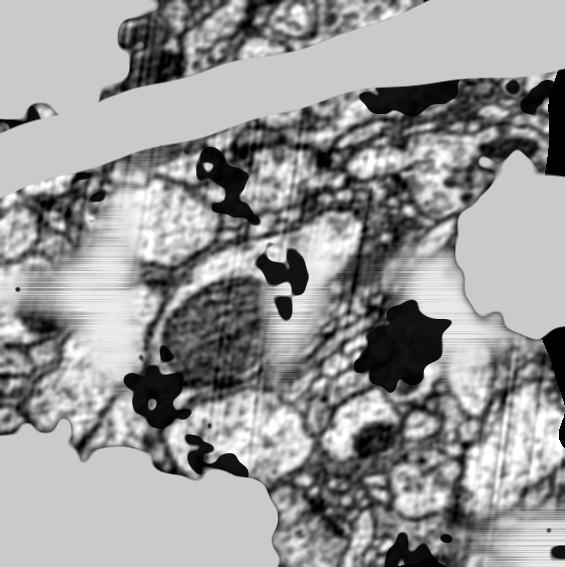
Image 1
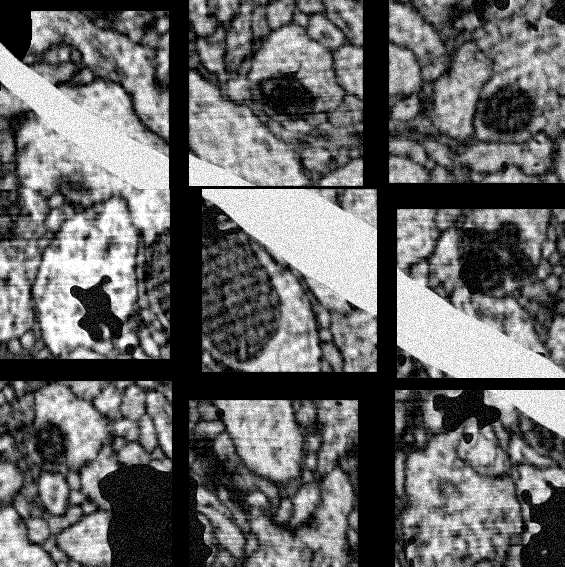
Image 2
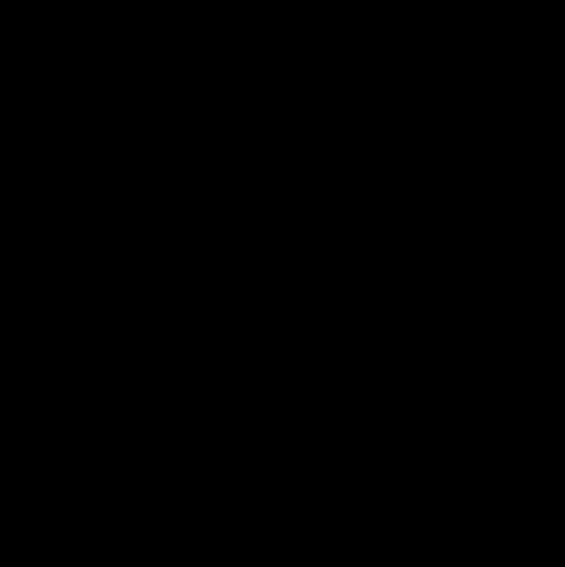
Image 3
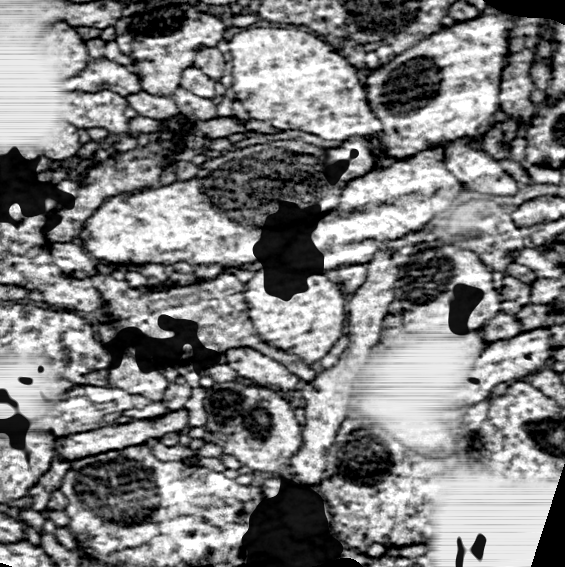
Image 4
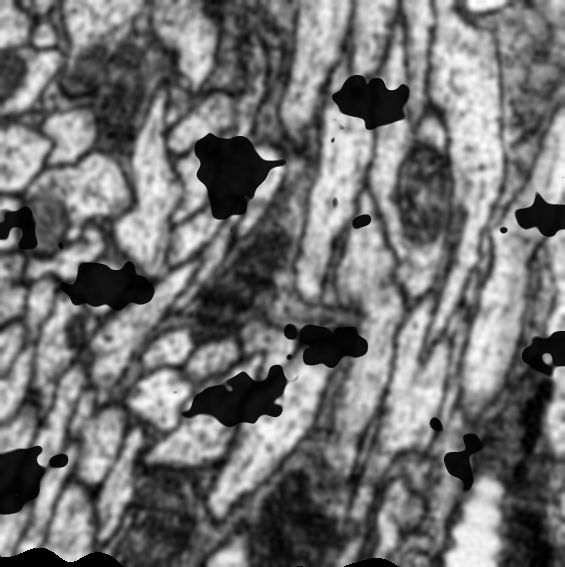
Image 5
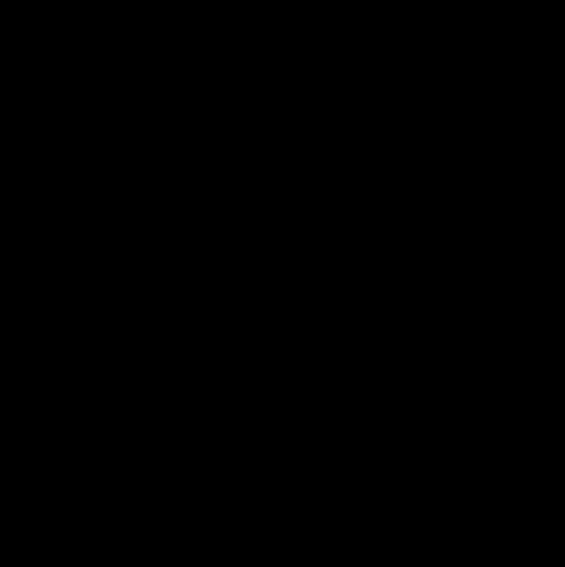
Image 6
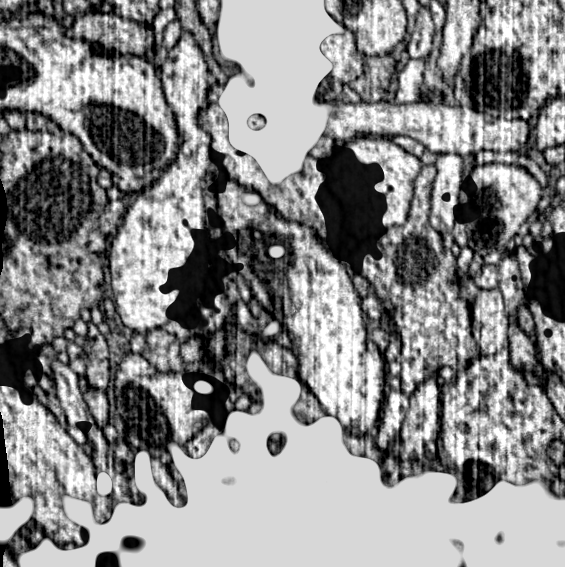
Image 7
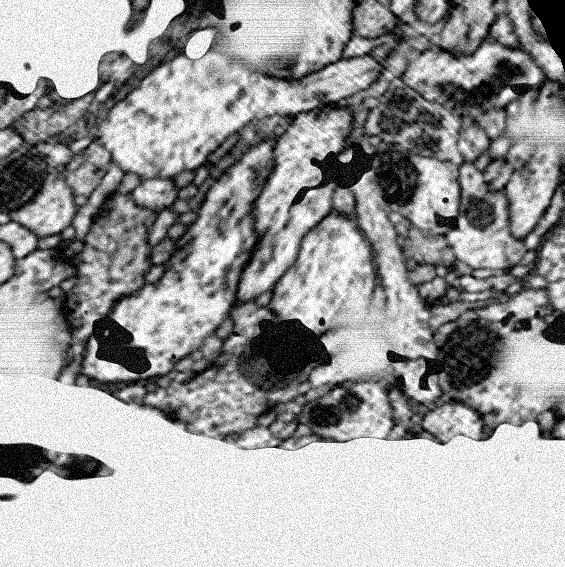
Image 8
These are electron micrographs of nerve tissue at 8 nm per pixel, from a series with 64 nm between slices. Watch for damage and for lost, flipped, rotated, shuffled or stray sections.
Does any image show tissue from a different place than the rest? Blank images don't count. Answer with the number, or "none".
5

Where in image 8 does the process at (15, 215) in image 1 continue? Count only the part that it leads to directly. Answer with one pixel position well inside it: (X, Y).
(483, 244)

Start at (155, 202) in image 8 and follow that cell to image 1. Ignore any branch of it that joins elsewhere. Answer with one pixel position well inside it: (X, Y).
(331, 366)

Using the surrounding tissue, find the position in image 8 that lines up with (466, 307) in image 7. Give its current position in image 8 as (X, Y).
(248, 423)

